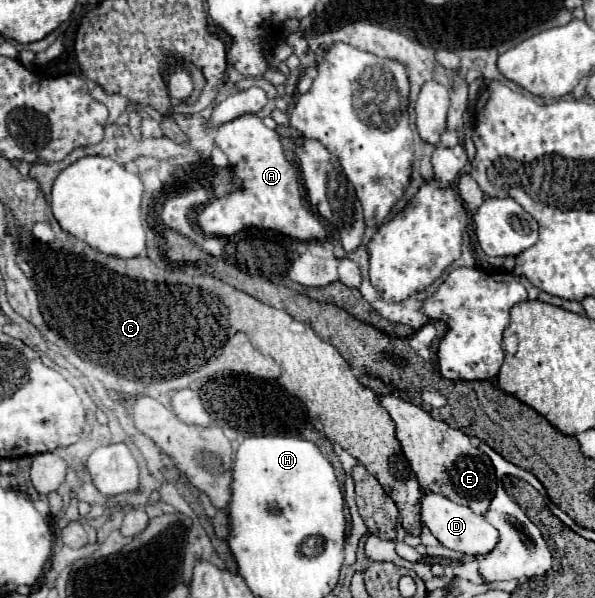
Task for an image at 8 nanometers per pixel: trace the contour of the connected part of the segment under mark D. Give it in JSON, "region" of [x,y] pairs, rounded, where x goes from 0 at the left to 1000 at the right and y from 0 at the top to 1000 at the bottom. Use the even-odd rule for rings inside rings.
{"region":[[[716,823],[716,829],[709,833],[709,873],[739,903],[739,910],[746,910],[756,920],[787,926],[787,930],[820,926],[820,923],[827,923],[827,916],[834,916],[834,910],[840,903],[837,886],[827,876],[820,876],[813,863],[797,860],[787,846],[766,843],[729,823]]]}

